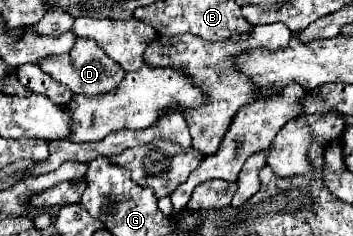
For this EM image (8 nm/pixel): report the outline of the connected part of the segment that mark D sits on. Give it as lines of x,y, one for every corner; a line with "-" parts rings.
78,39
68,55
60,55
52,61
40,63
42,71
52,75
54,81
66,85
72,95
104,95
108,91
114,91
124,81
124,69
112,61
92,39

